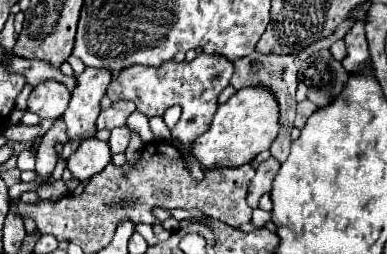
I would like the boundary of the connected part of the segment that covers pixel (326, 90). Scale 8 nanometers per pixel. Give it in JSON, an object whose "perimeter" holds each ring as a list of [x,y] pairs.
{"perimeter":[[[321,50],[309,56],[299,68],[299,88],[297,88],[297,102],[309,100],[319,108],[333,102],[345,88],[349,80],[349,72],[337,62],[329,50]]]}

